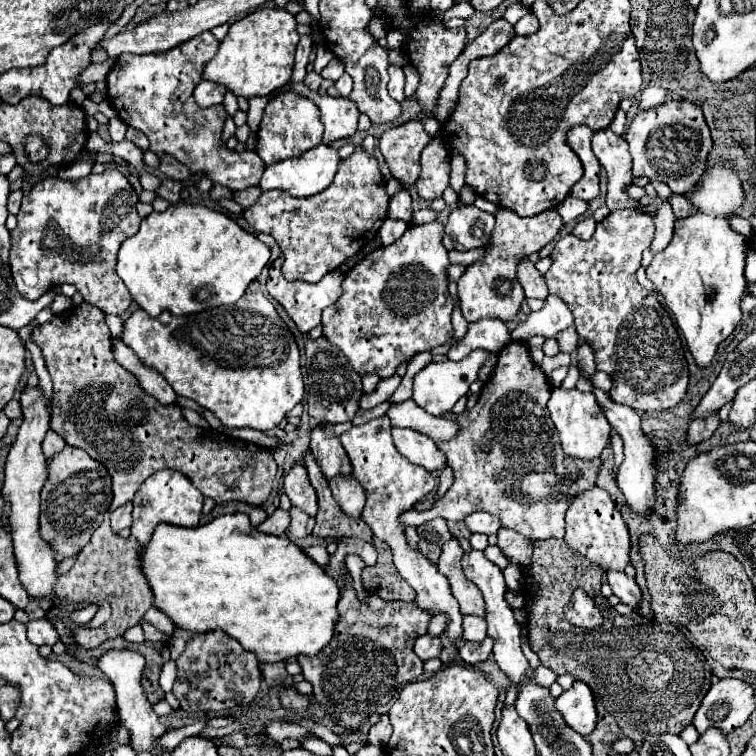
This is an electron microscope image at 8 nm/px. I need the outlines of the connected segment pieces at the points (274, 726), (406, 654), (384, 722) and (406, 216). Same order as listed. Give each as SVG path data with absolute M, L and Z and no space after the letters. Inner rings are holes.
M269 721L265 725L265 733L275 739L277 743L281 743L283 739L303 739L307 735L313 735L309 729L301 727L301 725L293 725L293 723L283 723L283 721Z
M361 539L339 541L337 553L331 555L329 563L323 567L325 573L329 573L329 577L333 577L333 581L337 581L337 587L341 591L341 599L339 599L339 605L337 605L339 619L335 623L335 633L333 633L331 641L321 649L321 653L317 653L313 657L307 657L307 655L297 657L299 665L303 669L303 677L307 681L311 681L311 685L313 685L315 701L329 713L331 719L339 721L347 729L357 729L371 713L377 711L377 707L395 701L397 693L401 693L401 689L409 681L415 681L423 673L423 661L415 655L413 641L427 633L427 625L429 625L429 619L431 619L427 613L421 613L421 609L417 609L413 603L385 601L377 593L371 593L365 587L363 587L365 601L361 601L355 593L355 587L347 587L345 577L351 577L351 573L345 565L345 557L347 555L359 555L365 561L373 561L375 555L371 555L371 551L373 551L373 547L365 541L361 541Z
M383 713L379 717L379 721L369 729L367 741L371 745L385 745L389 741L389 737L391 737L391 721L389 721L389 715Z
M401 189L399 193L395 193L391 197L391 203L389 203L389 217L393 219L403 219L403 221L411 221L411 195L407 193L407 189Z

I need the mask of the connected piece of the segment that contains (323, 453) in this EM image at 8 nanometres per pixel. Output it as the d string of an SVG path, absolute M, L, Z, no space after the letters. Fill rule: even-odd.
M315 427L311 433L311 453L317 459L317 465L321 467L321 473L325 473L325 479L333 479L337 475L349 477L351 463L349 457L339 443L335 435L327 435L321 427Z

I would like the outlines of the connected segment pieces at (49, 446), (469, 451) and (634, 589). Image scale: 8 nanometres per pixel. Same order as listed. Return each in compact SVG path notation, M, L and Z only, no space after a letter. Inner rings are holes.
M49 429L47 435L45 435L45 441L43 441L43 453L51 459L51 457L57 455L59 451L63 451L65 445L67 445L65 439L63 439L59 433L55 433L53 429Z
M521 341L505 345L475 407L459 415L451 411L441 415L459 425L453 439L437 443L455 475L451 489L427 511L405 511L401 523L405 527L419 527L435 517L463 521L469 513L487 511L499 517L503 527L525 537L563 539L563 517L569 501L595 485L601 461L577 461L561 453L547 411L549 395L551 385L541 367L531 361L527 345Z
M615 571L615 573L607 573L607 583L611 585L613 593L621 599L621 603L629 605L633 611L639 611L643 595L635 579L629 579L625 573Z

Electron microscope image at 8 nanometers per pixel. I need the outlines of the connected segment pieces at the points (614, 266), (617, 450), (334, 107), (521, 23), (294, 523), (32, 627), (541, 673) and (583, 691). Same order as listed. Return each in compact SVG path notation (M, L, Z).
M619 209L611 211L601 223L597 223L597 231L589 241L583 241L575 235L565 235L557 241L551 251L553 265L543 275L547 289L551 295L561 297L575 317L575 327L579 337L593 349L595 363L599 371L605 371L613 379L613 387L609 397L619 405L629 405L641 415L657 413L675 407L687 393L689 385L689 369L681 345L681 337L663 309L655 293L647 291L637 283L637 269L641 265L641 253L651 245L655 233L653 217L635 209Z
M614 429L611 431L611 449L615 453L615 469L623 460L623 441Z
M303 82L292 84L290 90L311 97L315 101L315 105L321 109L321 121L325 125L323 143L331 143L331 141L337 141L337 139L351 137L357 131L359 109L347 97L319 95L318 92L304 85Z
M527 13L525 17L521 17L515 23L515 35L531 35L537 29L539 29L539 23L537 23L537 17L533 13Z
M291 507L289 513L291 513L291 525L285 531L287 539L289 541L297 541L297 539L303 539L303 537L311 535L313 525L315 525L315 519L309 517L307 513L301 513L297 507Z
M39 619L39 621L29 621L27 623L27 639L35 645L49 645L53 647L59 641L59 633L51 625L49 619Z
M540 665L538 668L535 669L532 680L534 680L534 682L539 685L549 687L556 681L557 677L558 675L551 671L551 669Z
M575 681L571 689L563 691L557 701L557 711L563 715L565 723L575 729L579 735L587 735L595 729L597 723L597 711L595 711L595 699L583 681Z

